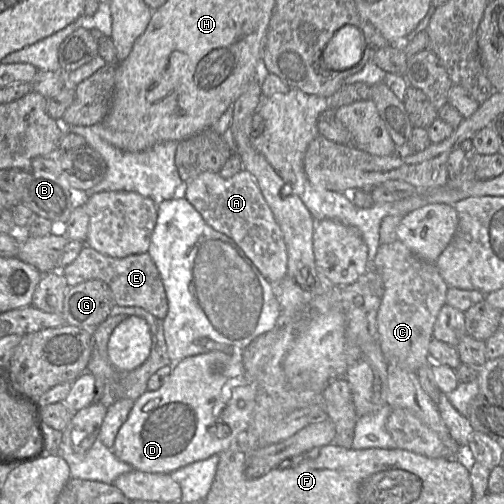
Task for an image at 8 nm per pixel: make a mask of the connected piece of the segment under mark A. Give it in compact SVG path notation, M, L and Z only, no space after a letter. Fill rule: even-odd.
M243 169L230 178L223 178L216 172L203 172L196 178L185 182L184 197L210 227L233 239L261 274L272 284L278 283L286 276L288 255L283 233L270 206L262 195L257 181L248 171Z

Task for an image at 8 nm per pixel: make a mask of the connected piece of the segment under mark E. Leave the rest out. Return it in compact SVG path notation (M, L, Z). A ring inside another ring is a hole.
M85 245L78 257L60 271L65 277L68 287L74 287L91 279L99 279L110 287L116 305L140 307L160 319L164 319L167 315L168 301L164 285L148 252L114 258Z

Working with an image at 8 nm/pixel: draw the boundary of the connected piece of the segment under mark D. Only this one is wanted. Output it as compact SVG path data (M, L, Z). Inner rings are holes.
M211 351L187 357L180 362L171 361L169 366L172 371L162 386L156 391L146 391L134 402L127 420L120 427L114 445L111 448L118 459L131 465L134 470L148 473L171 474L186 465L207 459L214 454L222 453L229 446L237 442L239 435L245 432L250 424L256 403L256 388L254 381L252 381L244 368L240 352Z

